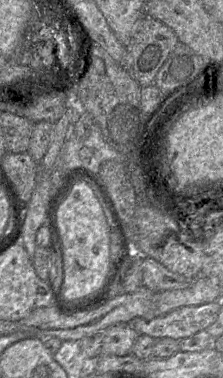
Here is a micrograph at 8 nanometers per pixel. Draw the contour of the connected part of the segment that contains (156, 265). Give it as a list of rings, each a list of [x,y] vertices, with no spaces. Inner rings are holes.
[[[142,257],[142,274],[143,286],[153,292],[187,288],[195,279],[172,272],[151,257]]]

